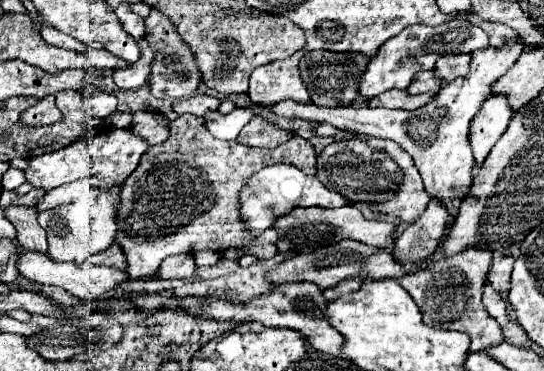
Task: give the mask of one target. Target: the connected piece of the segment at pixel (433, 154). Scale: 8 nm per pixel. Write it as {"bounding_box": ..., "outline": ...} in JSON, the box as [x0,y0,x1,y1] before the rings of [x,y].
{"bounding_box":[270,40,522,218],"outline":[[[522,40],[518,42],[506,42],[506,46],[500,48],[484,48],[476,50],[472,54],[472,68],[468,76],[456,78],[454,82],[446,84],[432,102],[424,104],[418,110],[406,112],[406,110],[388,110],[388,108],[368,108],[368,106],[342,106],[342,108],[320,108],[314,104],[298,104],[298,102],[280,102],[276,106],[270,106],[276,114],[286,118],[304,118],[304,120],[316,120],[316,122],[328,122],[342,130],[342,138],[350,136],[376,136],[394,140],[400,144],[416,162],[416,168],[424,180],[424,188],[432,198],[440,198],[452,218],[458,214],[458,206],[462,198],[466,196],[470,184],[472,184],[472,168],[474,168],[474,156],[470,148],[470,122],[480,110],[482,102],[488,98],[494,80],[498,80],[502,74],[514,66],[518,60],[518,54],[522,52]]]}

